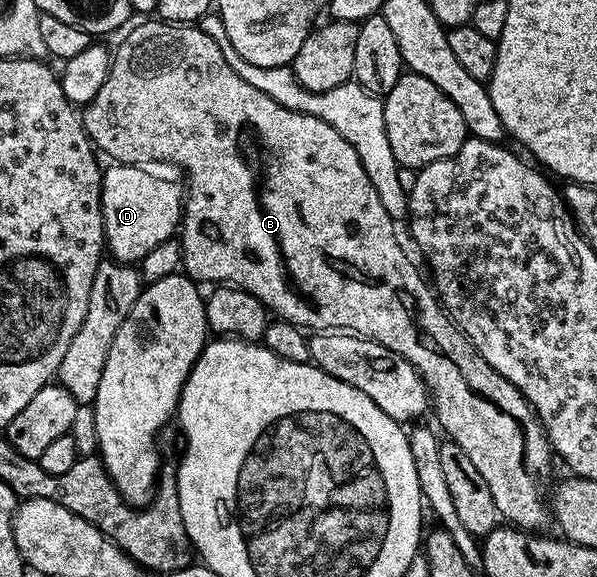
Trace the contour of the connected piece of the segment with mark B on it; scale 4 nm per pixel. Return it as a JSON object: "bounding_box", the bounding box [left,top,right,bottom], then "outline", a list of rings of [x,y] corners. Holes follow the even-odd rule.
{"bounding_box":[81,18,553,533],"outline":[[[151,18],[148,23],[137,24],[138,22],[136,22],[126,32],[128,35],[124,37],[119,52],[117,50],[114,52],[111,60],[111,72],[107,74],[105,85],[101,85],[101,93],[97,93],[97,97],[93,97],[93,101],[82,108],[81,118],[83,128],[87,130],[87,136],[91,138],[92,144],[104,156],[107,154],[111,161],[116,164],[151,165],[147,163],[153,162],[154,159],[164,159],[167,163],[176,163],[177,166],[183,167],[184,173],[187,174],[187,183],[185,182],[183,218],[181,220],[181,236],[183,235],[183,239],[181,238],[182,270],[200,284],[234,285],[242,291],[248,291],[250,295],[257,297],[265,304],[268,312],[274,313],[280,319],[288,319],[290,323],[295,323],[304,329],[314,329],[319,333],[332,329],[346,329],[348,332],[362,335],[364,339],[377,341],[381,345],[385,345],[385,349],[405,357],[405,361],[409,361],[415,366],[415,372],[426,383],[429,399],[433,404],[433,415],[435,411],[440,425],[447,430],[446,438],[450,442],[461,445],[463,452],[473,460],[474,467],[481,472],[481,477],[485,477],[485,482],[489,484],[489,493],[493,493],[493,501],[497,505],[500,516],[508,524],[528,533],[542,528],[539,526],[546,519],[549,519],[549,511],[545,506],[545,491],[544,495],[542,491],[542,479],[543,474],[551,467],[551,459],[553,460],[551,442],[547,439],[543,423],[536,417],[534,409],[531,408],[531,402],[512,383],[505,381],[505,377],[501,377],[501,373],[497,373],[497,369],[493,369],[493,365],[489,365],[489,361],[485,361],[485,357],[481,357],[481,353],[477,353],[474,345],[451,322],[451,318],[443,310],[434,290],[429,286],[428,280],[424,276],[424,280],[419,276],[418,269],[411,264],[410,257],[403,252],[403,247],[399,244],[398,237],[395,236],[397,223],[390,219],[384,206],[381,205],[377,191],[373,189],[373,184],[369,181],[368,174],[365,173],[365,165],[362,164],[361,157],[358,156],[353,145],[344,137],[341,137],[332,125],[326,124],[325,121],[319,120],[317,117],[282,107],[273,98],[267,97],[261,90],[255,89],[253,85],[243,81],[229,67],[225,57],[222,56],[221,49],[217,47],[217,42],[213,41],[212,37],[206,36],[197,25],[165,23],[158,18]],[[263,267],[281,267],[283,275],[287,279],[285,281],[287,285],[291,283],[289,279],[297,277],[299,285],[305,287],[305,301],[299,301],[299,305],[297,305],[297,301],[279,301],[279,295],[261,291],[261,289],[265,289],[265,285],[261,281],[257,281],[257,271],[261,271]],[[301,303],[309,305],[311,309],[303,309]]]}

